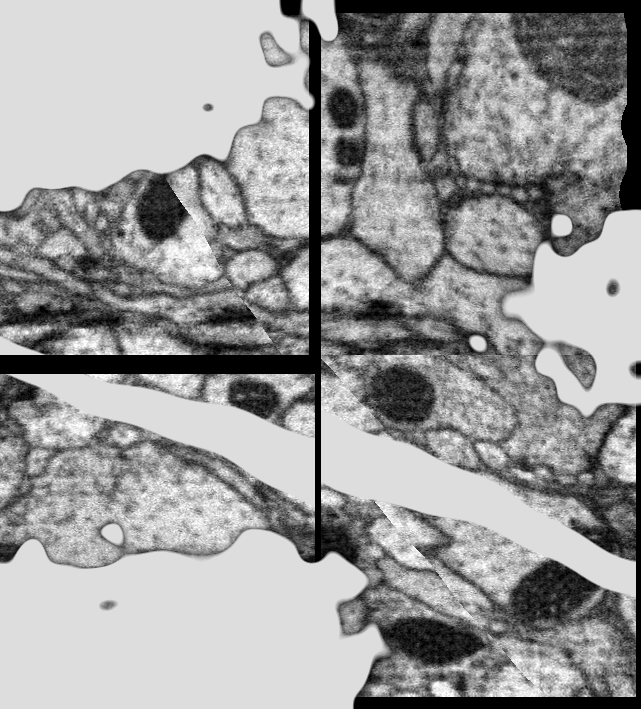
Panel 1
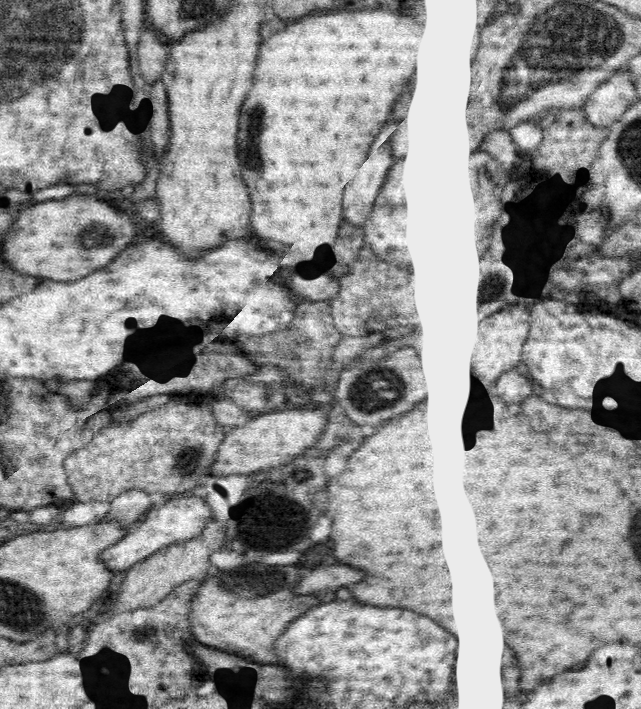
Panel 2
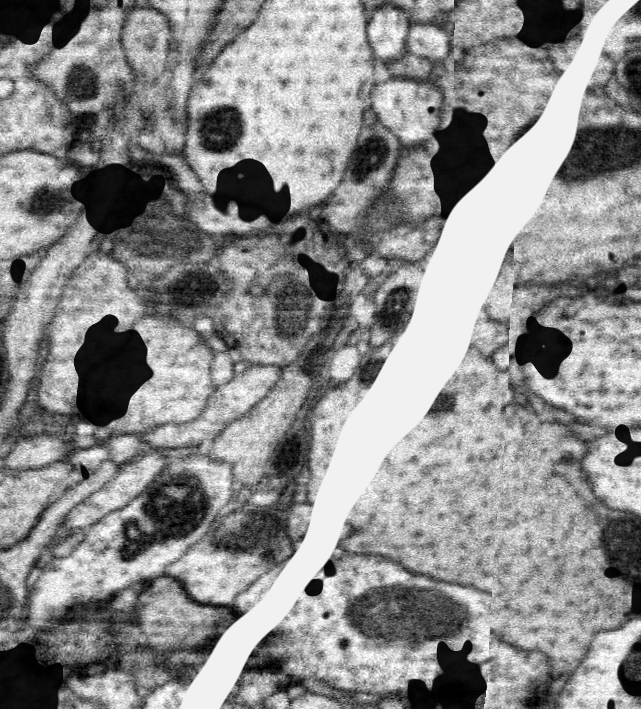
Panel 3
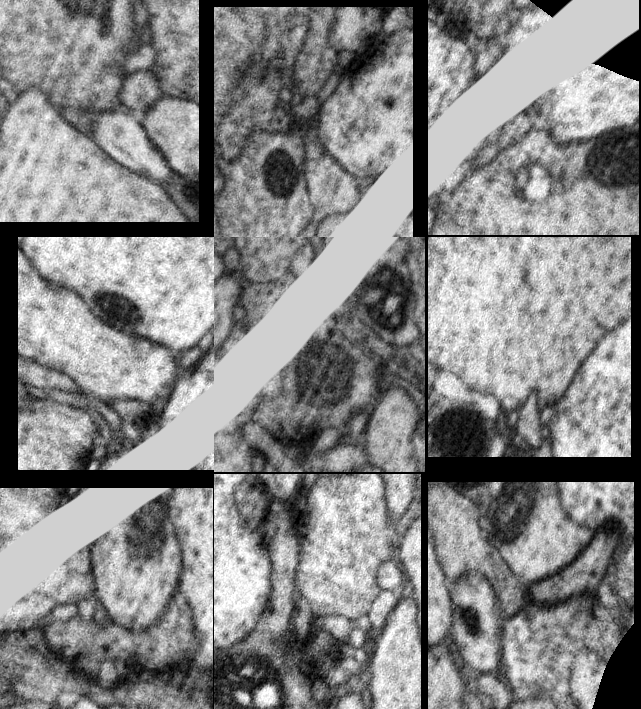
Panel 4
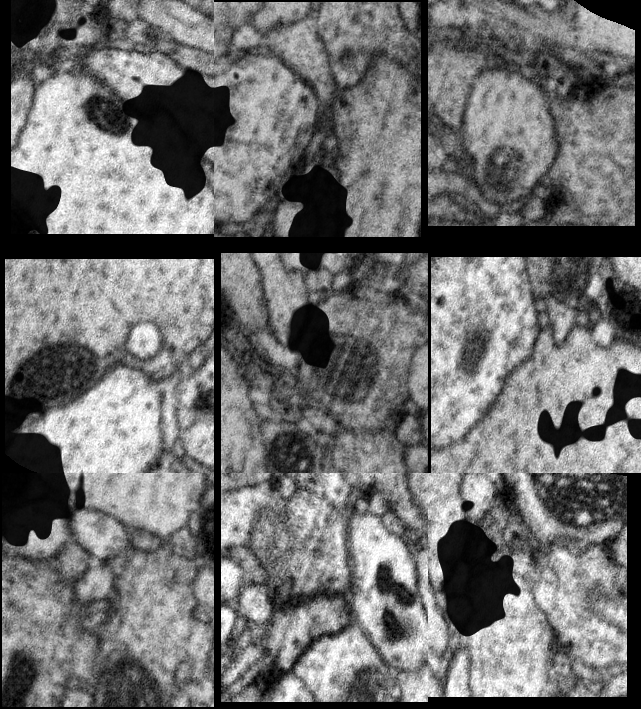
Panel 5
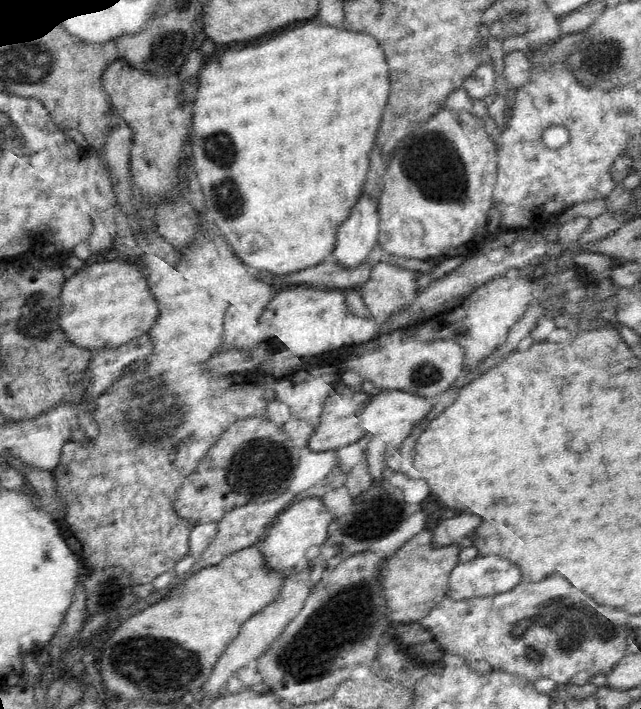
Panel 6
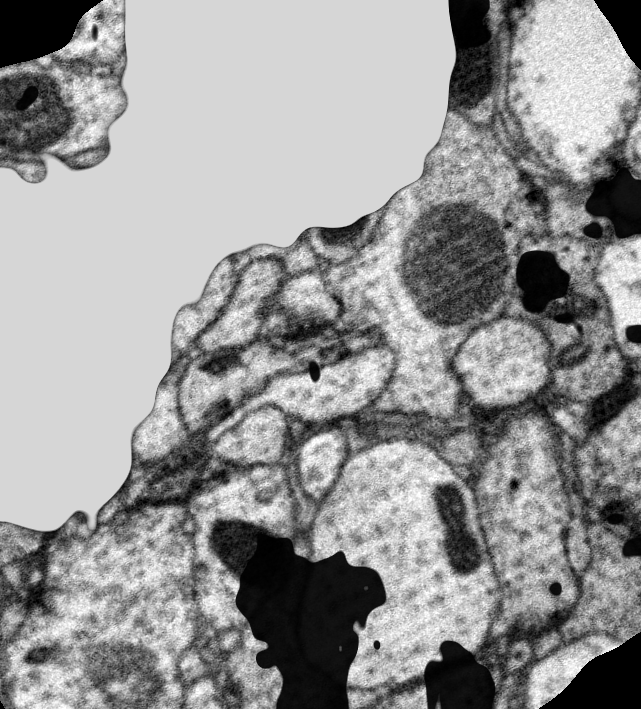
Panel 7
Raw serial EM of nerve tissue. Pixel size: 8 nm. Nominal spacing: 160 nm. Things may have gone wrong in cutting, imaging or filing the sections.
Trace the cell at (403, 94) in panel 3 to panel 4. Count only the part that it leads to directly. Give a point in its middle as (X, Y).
(179, 129)

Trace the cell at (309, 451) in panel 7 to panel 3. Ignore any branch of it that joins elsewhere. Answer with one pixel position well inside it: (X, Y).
(386, 27)

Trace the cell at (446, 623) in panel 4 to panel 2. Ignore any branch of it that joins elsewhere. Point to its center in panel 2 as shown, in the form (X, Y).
(176, 520)

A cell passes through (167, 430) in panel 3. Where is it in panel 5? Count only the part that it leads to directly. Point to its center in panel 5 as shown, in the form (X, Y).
(285, 292)

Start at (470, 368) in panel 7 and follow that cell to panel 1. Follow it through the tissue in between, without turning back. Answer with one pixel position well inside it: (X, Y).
(494, 235)

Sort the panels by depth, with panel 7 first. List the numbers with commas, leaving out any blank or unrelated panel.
7, 6, 1, 2, 4, 5, 3

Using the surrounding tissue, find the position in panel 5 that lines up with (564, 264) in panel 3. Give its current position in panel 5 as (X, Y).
(360, 129)

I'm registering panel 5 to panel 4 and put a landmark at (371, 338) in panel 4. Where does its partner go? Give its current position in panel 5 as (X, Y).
(297, 412)

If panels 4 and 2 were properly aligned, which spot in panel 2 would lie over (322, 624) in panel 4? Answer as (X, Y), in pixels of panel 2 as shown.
(47, 461)

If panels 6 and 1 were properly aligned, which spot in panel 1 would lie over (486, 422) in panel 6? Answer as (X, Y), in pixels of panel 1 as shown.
(192, 511)

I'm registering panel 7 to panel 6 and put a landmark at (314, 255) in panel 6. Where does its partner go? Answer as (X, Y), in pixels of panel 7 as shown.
(357, 459)

